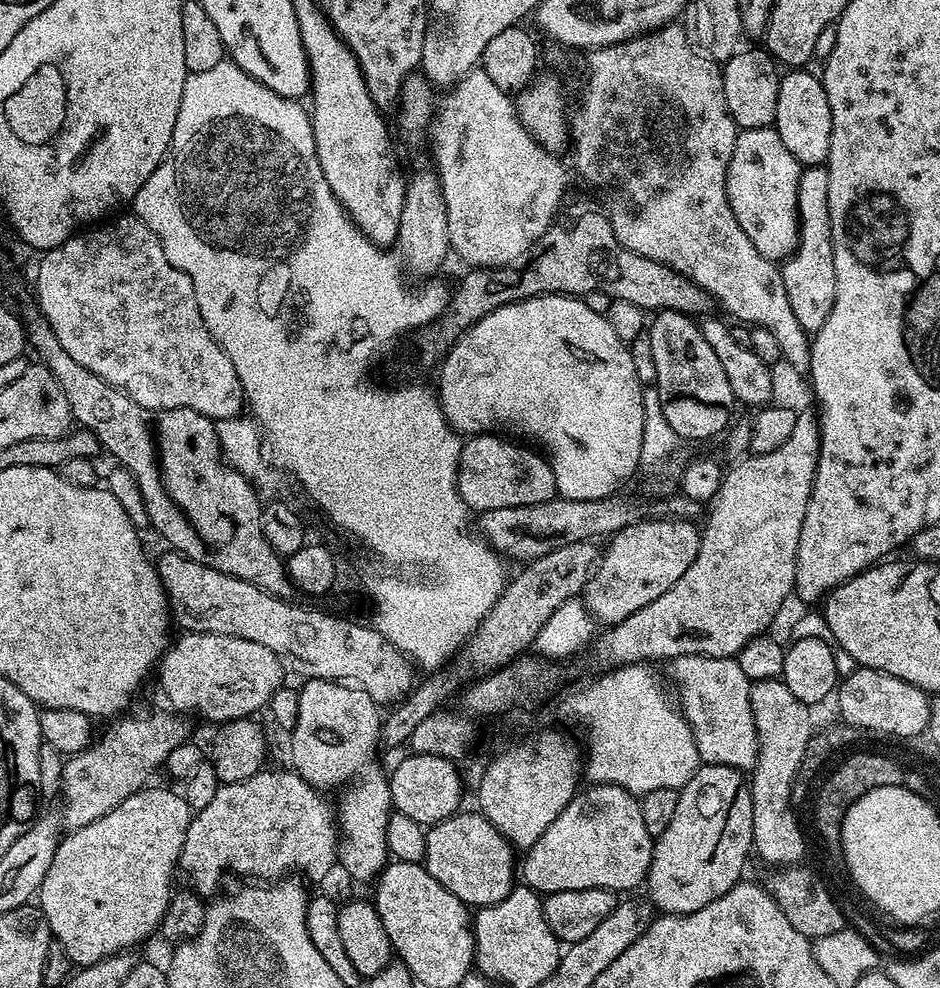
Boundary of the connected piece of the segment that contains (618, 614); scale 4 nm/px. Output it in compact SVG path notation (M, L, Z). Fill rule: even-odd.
M639 520L634 526L626 526L607 541L608 549L603 549L598 563L592 569L582 593L582 603L588 609L593 621L611 626L630 618L634 610L650 606L654 598L662 598L694 562L700 545L700 528L691 520Z

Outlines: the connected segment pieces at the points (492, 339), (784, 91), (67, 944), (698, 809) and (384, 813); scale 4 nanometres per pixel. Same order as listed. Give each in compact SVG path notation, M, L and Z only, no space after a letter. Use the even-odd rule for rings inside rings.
M550 295L498 306L461 332L438 368L440 405L450 426L461 434L501 432L541 444L536 446L546 453L556 491L566 500L617 495L642 464L644 388L634 370L629 345L614 334L607 315L595 312L588 302L574 296Z
M788 70L780 77L778 86L778 114L776 132L794 154L801 166L824 164L830 154L830 98L826 98L824 81L819 75L811 76L808 70Z
M145 786L130 794L122 806L114 806L114 810L102 814L98 822L71 829L61 839L54 862L50 862L46 878L42 878L38 907L46 918L52 938L62 942L62 950L66 950L73 965L102 962L107 956L135 949L135 944L142 943L151 932L155 933L164 919L168 901L174 895L172 875L177 875L182 842L186 842L186 830L194 812L179 791L152 787Z
M701 763L696 773L679 789L679 793L678 807L674 810L674 818L670 818L670 826L666 826L666 830L655 837L646 881L646 896L652 901L653 909L669 916L702 910L702 906L714 902L714 898L722 898L726 890L740 883L745 875L744 863L748 860L748 852L750 856L753 851L752 789L741 769Z
M305 679L298 691L298 722L290 733L292 740L291 767L310 786L321 790L327 788L344 788L340 796L340 808L335 809L338 821L338 864L345 868L356 880L375 881L385 864L389 863L388 843L386 842L386 826L388 817L392 815L392 795L388 785L386 772L376 765L376 748L381 747L380 725L382 712L378 705L366 694L349 684L335 684L329 680Z

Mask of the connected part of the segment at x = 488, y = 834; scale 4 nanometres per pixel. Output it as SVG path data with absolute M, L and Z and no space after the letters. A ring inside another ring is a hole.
M461 810L431 825L427 834L423 866L436 881L446 886L446 890L450 890L450 894L454 894L454 898L479 910L502 902L502 898L512 892L518 880L517 853L512 843L479 811Z

